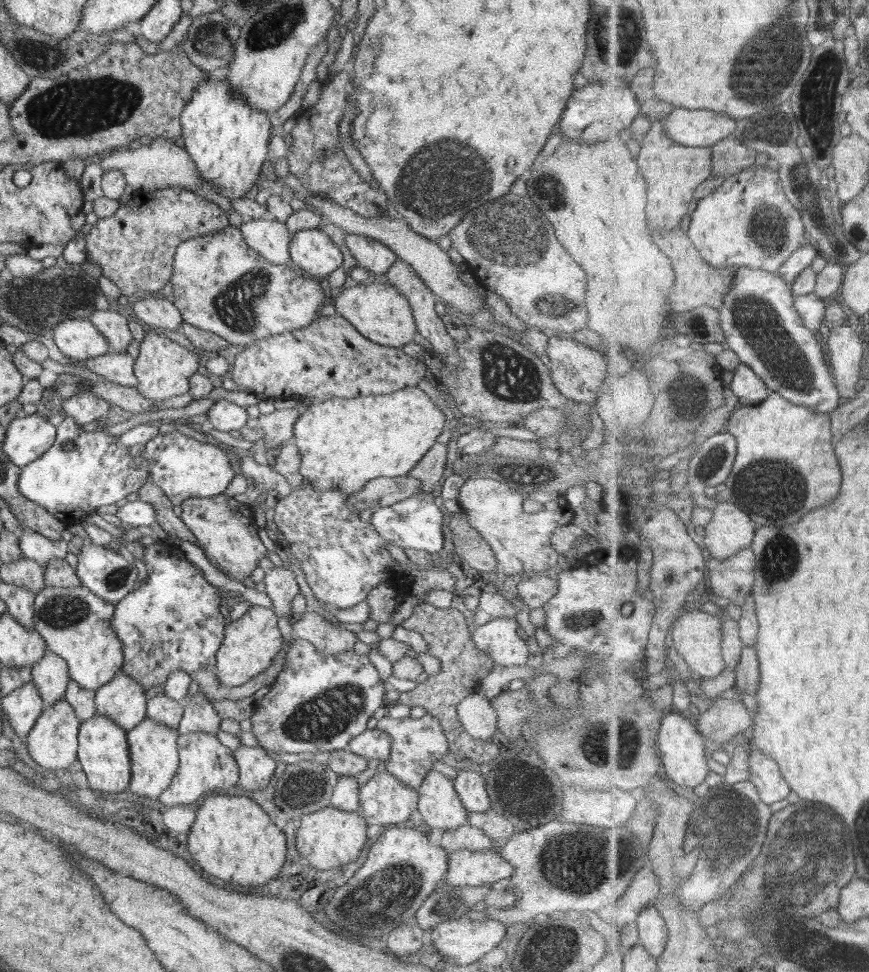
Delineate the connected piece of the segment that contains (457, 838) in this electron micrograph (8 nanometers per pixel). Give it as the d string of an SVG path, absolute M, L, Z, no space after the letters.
M469 822L464 823L457 829L445 831L441 836L441 844L448 853L458 849L468 849L471 851L481 851L490 849L496 844L492 839L484 834L483 830L473 827Z

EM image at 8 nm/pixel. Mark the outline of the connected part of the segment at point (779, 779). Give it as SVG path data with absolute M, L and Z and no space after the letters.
M751 747L751 751L751 780L762 790L762 798L768 804L790 798L790 794L795 791L780 762L760 748Z

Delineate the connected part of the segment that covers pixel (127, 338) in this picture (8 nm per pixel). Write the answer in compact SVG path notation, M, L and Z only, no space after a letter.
M109 308L95 310L89 319L92 324L107 338L110 352L126 352L132 338L128 329L128 316L120 311L111 311Z

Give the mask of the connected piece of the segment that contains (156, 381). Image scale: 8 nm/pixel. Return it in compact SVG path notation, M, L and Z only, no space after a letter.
M148 329L133 366L134 374L139 380L136 387L144 398L152 400L154 406L164 406L172 396L188 392L190 376L198 370L198 366L200 359L194 352L166 337L163 331Z

